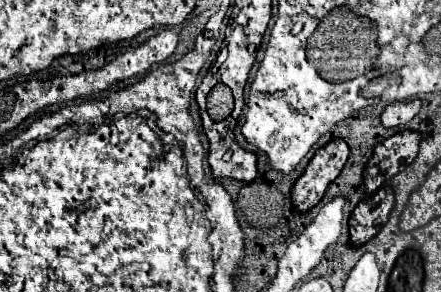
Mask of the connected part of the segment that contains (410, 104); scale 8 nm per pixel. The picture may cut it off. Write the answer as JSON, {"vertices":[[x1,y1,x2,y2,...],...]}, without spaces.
{"vertices":[[408,100,408,102,394,102,390,106,386,106,386,110,382,112,380,120,386,128,396,128,396,126,404,126,408,124,420,110,422,100]]}

